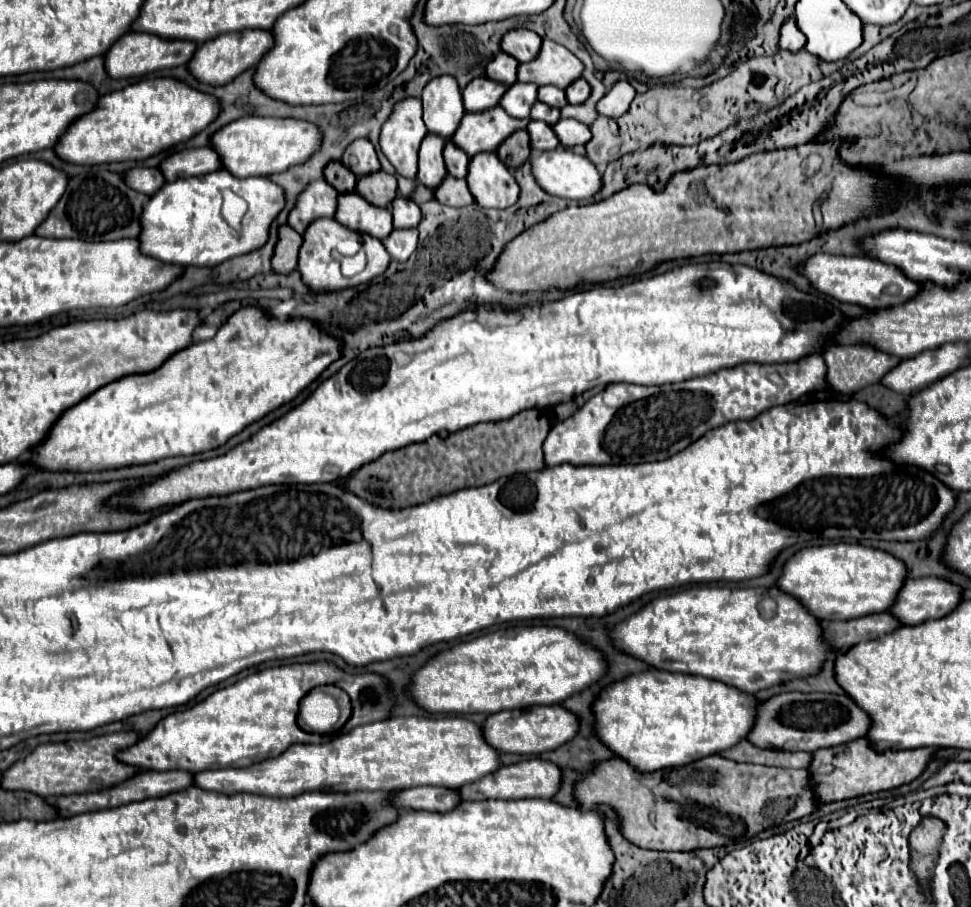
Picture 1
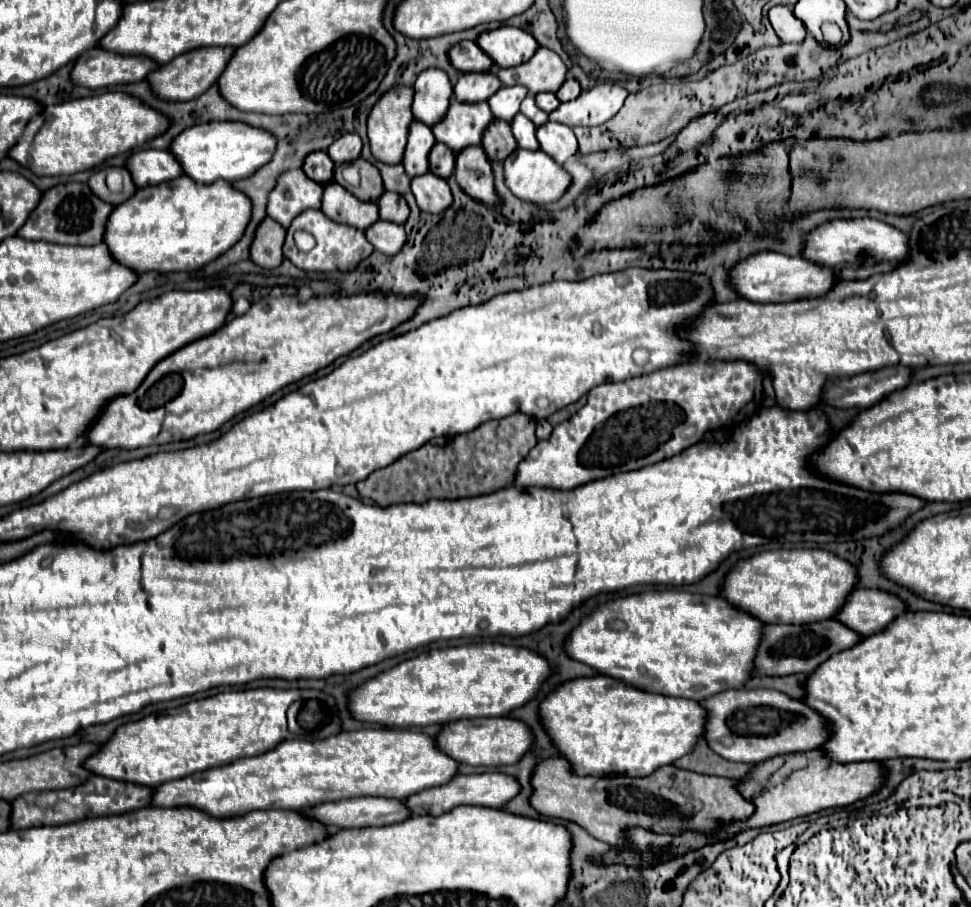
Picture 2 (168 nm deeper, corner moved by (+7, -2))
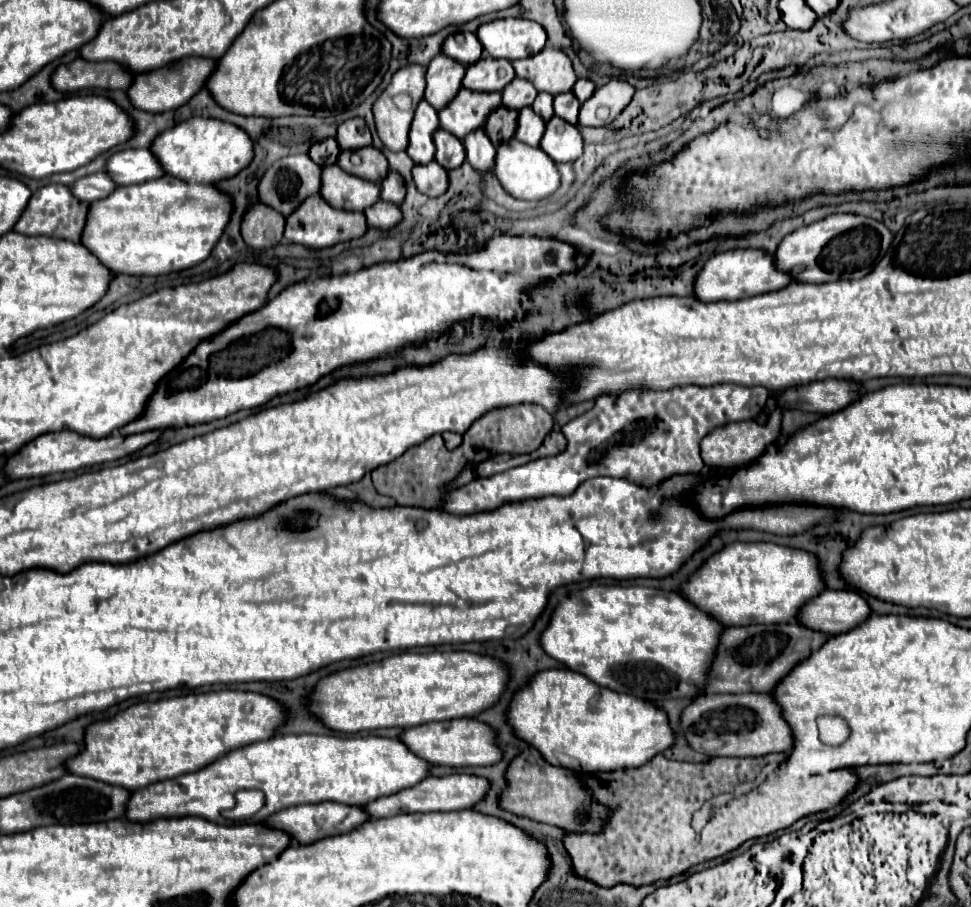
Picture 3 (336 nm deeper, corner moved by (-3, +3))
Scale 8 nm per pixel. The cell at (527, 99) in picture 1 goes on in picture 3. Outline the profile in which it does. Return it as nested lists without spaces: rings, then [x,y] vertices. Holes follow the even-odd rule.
[[[514,78],[512,84],[508,84],[508,88],[504,88],[504,92],[502,92],[502,104],[506,108],[520,110],[524,106],[532,106],[536,94],[538,94],[536,88],[528,80]]]

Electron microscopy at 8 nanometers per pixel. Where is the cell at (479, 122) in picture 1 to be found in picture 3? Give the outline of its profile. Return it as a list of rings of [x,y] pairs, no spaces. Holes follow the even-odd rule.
[[[462,88],[458,96],[438,112],[440,128],[464,140],[470,132],[484,128],[490,112],[500,108],[502,94],[500,92],[472,92]]]

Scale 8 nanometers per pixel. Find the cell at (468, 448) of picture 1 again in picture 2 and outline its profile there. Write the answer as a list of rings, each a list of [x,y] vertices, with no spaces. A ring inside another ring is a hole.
[[[514,413],[504,419],[486,421],[466,435],[456,435],[446,447],[434,447],[426,443],[424,447],[402,455],[386,469],[370,473],[356,487],[362,497],[372,499],[380,507],[400,503],[400,483],[402,483],[402,503],[424,503],[430,499],[452,501],[452,499],[478,497],[480,493],[492,493],[514,481],[518,463],[536,445],[534,431],[536,421],[524,413]]]

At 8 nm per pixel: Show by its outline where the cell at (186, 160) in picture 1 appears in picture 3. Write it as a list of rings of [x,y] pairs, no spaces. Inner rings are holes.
[[[130,148],[130,150],[112,154],[106,170],[120,186],[142,184],[148,180],[162,178],[166,174],[166,170],[158,162],[158,158],[146,148],[140,148],[140,150]]]

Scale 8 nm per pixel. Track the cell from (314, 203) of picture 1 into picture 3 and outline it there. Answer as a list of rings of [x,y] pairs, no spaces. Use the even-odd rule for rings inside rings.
[[[308,154],[286,156],[284,160],[276,160],[260,180],[260,202],[276,208],[280,214],[290,216],[308,196],[320,192],[322,186],[322,168],[312,164]]]

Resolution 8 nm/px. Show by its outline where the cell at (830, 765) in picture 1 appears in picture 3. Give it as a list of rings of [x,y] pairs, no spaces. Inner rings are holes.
[[[660,754],[640,768],[610,774],[584,774],[586,788],[600,802],[608,804],[608,808],[616,808],[616,812],[612,812],[612,820],[608,820],[608,828],[602,834],[584,832],[564,836],[576,874],[588,876],[590,880],[596,880],[596,884],[608,888],[612,884],[640,886],[672,878],[686,872],[690,866],[737,849],[749,839],[792,826],[806,814],[838,806],[860,782],[852,768],[830,770],[806,780],[788,780],[780,770],[774,770],[750,794],[731,800],[724,808],[714,808],[714,816],[698,836],[692,828],[692,814],[706,798],[716,796],[716,792],[728,792],[728,786],[746,780],[744,772],[752,774],[752,758],[712,758],[706,764],[688,764],[668,760]]]

